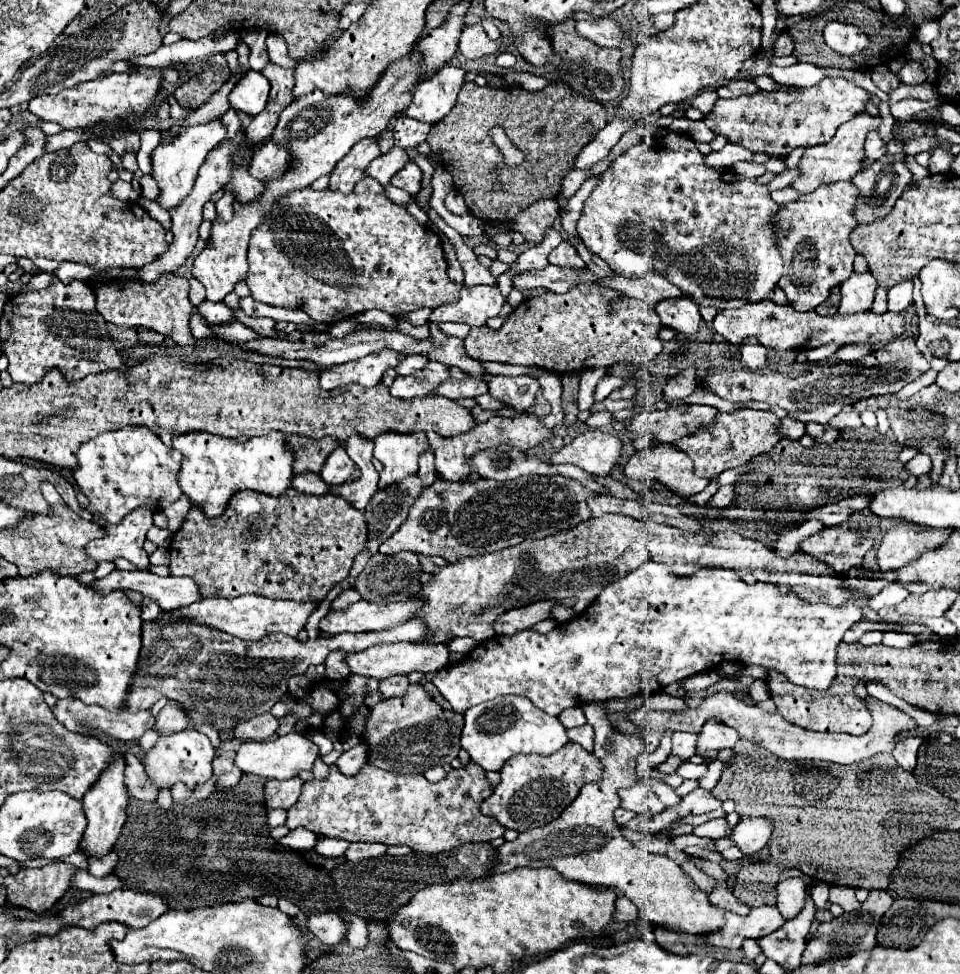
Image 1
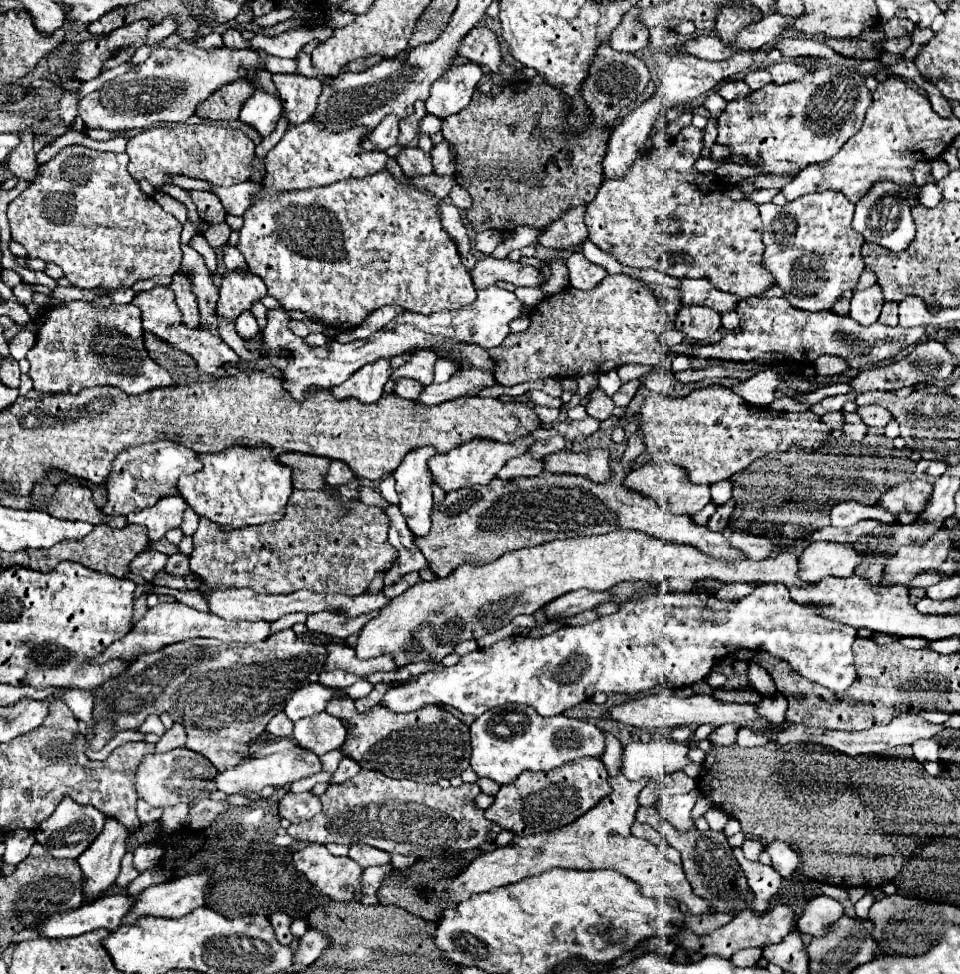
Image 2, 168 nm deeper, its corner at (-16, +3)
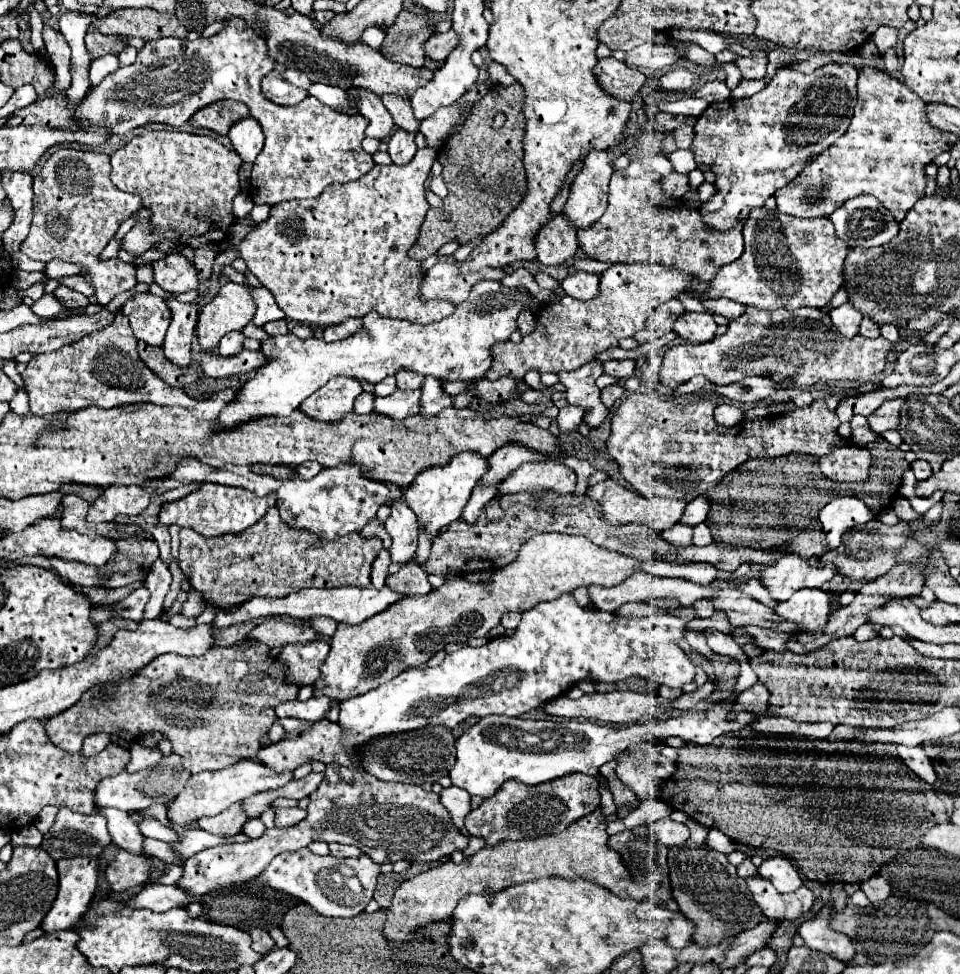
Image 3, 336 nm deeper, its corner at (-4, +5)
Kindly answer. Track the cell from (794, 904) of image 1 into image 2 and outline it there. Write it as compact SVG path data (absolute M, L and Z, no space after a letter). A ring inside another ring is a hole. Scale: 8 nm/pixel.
M812 896L804 902L798 928L804 934L822 936L824 928L842 916L842 904L830 896Z

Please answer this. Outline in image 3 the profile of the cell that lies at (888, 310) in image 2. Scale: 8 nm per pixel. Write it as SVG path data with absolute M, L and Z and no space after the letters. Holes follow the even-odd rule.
M864 318L862 324L860 324L860 336L864 336L864 338L878 338L880 336L880 328L874 322L870 322L870 318Z

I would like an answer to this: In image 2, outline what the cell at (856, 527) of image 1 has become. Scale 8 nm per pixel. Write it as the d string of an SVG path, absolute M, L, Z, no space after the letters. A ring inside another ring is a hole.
M812 542L800 554L800 578L814 584L826 576L852 576L864 558L854 544Z

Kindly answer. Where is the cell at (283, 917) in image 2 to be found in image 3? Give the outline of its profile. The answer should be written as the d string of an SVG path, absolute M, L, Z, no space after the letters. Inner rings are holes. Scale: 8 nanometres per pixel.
M252 928L250 930L250 936L252 936L252 948L256 952L260 952L260 954L268 954L276 946L274 940L268 936L268 932L262 930L262 928Z

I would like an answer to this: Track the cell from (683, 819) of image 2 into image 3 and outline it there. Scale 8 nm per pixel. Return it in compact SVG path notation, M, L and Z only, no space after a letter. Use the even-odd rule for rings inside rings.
M670 818L654 822L654 824L652 824L652 830L656 832L658 840L660 840L664 846L682 846L682 844L690 838L688 826L686 826L686 824L678 824L678 822L670 820Z

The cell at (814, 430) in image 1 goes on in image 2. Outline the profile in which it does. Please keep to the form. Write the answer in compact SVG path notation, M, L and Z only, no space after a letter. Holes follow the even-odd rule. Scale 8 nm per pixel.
M842 410L842 416L844 416L844 438L850 438L850 440L862 440L868 432L868 426L862 424L862 420L856 416L856 412L846 412Z

